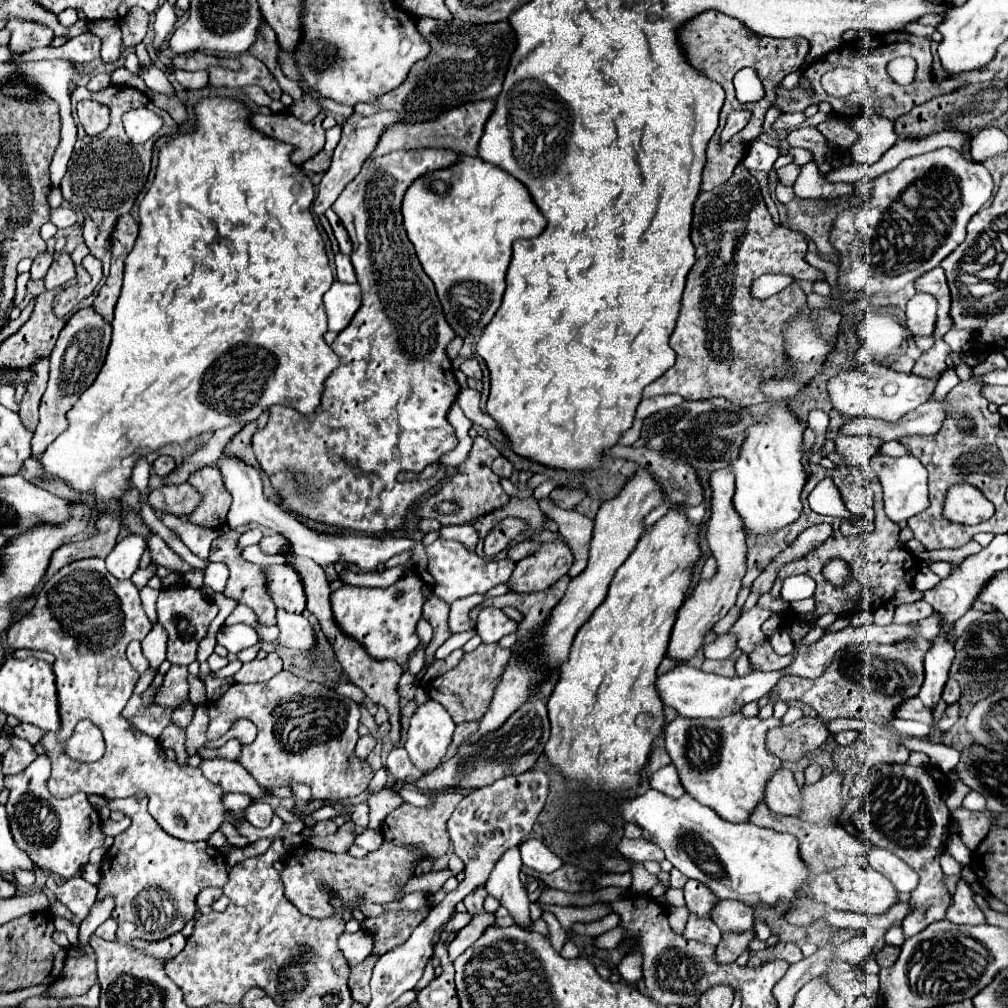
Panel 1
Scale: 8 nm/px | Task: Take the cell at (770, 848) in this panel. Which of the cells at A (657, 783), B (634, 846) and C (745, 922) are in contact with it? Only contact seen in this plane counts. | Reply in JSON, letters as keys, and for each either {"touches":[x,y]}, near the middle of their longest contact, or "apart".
{"A":{"touches":[666,794]},"B":{"touches":[655,845]},"C":{"touches":[737,900]}}

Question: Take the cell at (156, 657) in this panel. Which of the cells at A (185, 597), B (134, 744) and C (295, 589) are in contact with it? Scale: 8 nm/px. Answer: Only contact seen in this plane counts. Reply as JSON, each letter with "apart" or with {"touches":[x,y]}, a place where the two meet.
{"A":{"touches":[167,638]},"B":{"touches":[147,634]},"C":"apart"}

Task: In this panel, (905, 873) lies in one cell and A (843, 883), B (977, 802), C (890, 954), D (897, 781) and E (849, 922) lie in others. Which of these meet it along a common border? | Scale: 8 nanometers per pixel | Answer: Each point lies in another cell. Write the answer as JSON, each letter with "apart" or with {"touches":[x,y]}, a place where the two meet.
{"A":{"touches":[884,876]},"B":"apart","C":"apart","D":{"touches":[902,860]},"E":"apart"}

